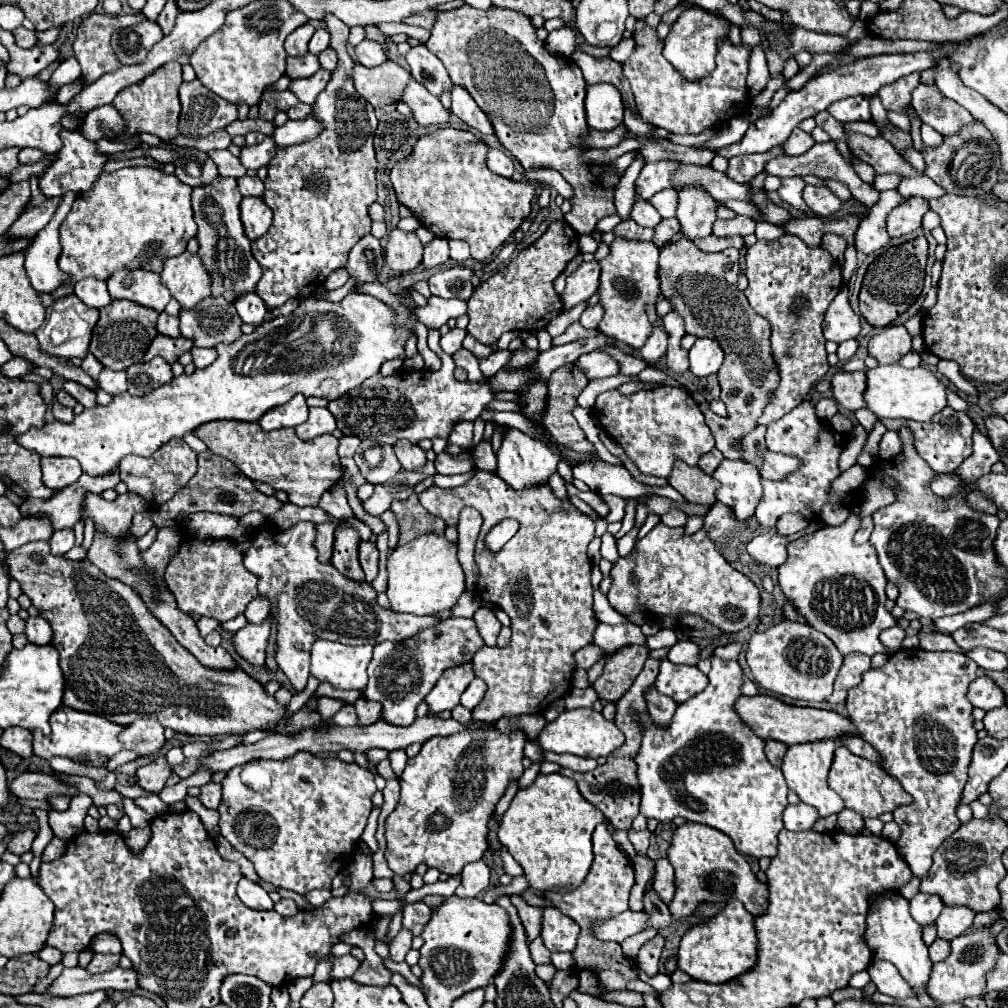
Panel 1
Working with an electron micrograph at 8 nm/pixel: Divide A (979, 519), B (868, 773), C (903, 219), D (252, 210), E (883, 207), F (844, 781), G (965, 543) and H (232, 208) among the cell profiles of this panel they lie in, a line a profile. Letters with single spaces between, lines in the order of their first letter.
A G
B F
C
D
E
H

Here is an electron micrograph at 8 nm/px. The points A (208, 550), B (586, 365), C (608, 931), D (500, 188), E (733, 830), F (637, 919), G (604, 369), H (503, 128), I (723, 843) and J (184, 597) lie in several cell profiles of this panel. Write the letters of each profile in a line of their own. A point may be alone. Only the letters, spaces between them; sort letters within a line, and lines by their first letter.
A J
B G
C F
D
E
H
I

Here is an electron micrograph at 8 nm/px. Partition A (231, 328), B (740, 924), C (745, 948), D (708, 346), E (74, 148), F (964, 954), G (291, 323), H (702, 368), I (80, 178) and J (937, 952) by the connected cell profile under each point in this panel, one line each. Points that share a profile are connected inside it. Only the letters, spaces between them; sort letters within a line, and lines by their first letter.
A
B C
D H
E I
F
G
J

